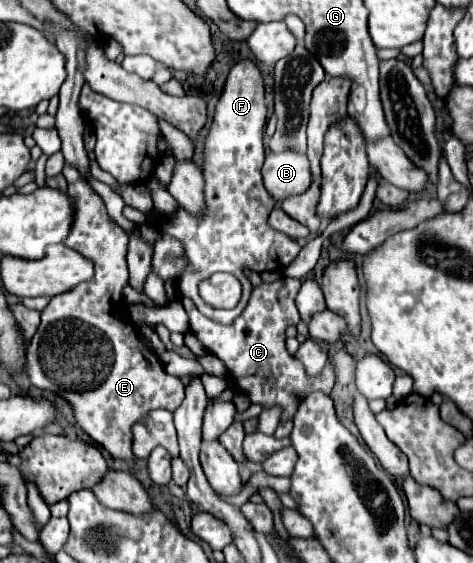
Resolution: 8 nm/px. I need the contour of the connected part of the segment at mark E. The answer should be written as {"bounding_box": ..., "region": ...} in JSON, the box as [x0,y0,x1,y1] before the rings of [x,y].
{"bounding_box":[25,163,185,463],"region":[[[65,163],[63,175],[69,183],[69,195],[77,199],[77,223],[73,223],[73,231],[69,233],[69,239],[65,239],[67,247],[73,247],[81,255],[93,259],[95,263],[95,275],[89,283],[81,283],[81,287],[75,287],[73,291],[67,291],[65,295],[57,295],[49,301],[49,305],[41,311],[41,325],[27,345],[27,365],[25,375],[33,387],[49,389],[61,397],[65,397],[73,411],[77,423],[87,431],[87,435],[99,443],[103,449],[107,449],[115,459],[123,459],[125,463],[135,461],[133,455],[133,425],[145,419],[153,409],[165,409],[175,413],[175,409],[183,403],[185,391],[177,377],[165,373],[161,361],[145,343],[141,343],[137,335],[137,327],[133,321],[129,321],[119,309],[117,303],[121,299],[121,289],[127,285],[127,243],[129,237],[125,231],[109,217],[103,199],[93,191],[93,187],[81,177],[81,173]]]}

